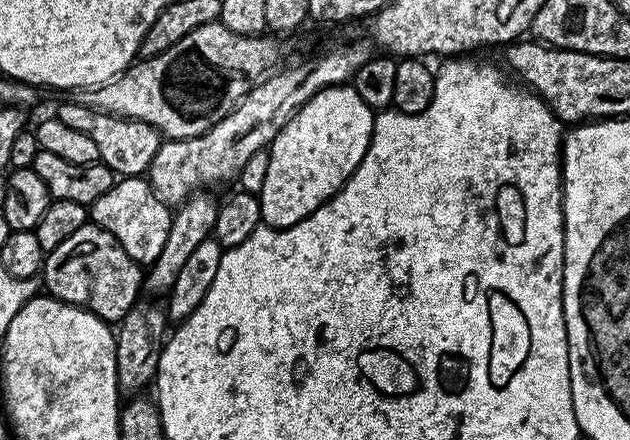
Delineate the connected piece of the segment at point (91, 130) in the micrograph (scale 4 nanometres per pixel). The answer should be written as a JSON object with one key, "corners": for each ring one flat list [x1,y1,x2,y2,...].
{"corners":[[65,100,58,110,62,124,90,136,98,144,98,156,117,176,140,176,147,171,149,164,160,148,162,135,150,124,133,118,120,118,117,114,103,114,100,110,91,110,82,104]]}

